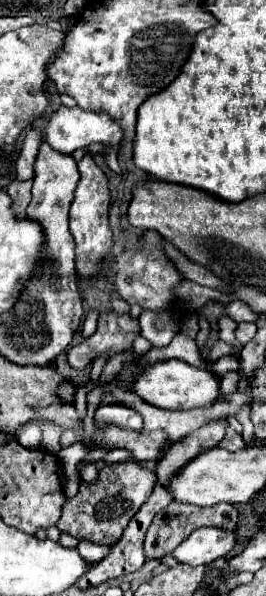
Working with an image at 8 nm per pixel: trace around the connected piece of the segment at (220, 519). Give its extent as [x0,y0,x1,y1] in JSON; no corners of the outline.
[144,501,238,557]

